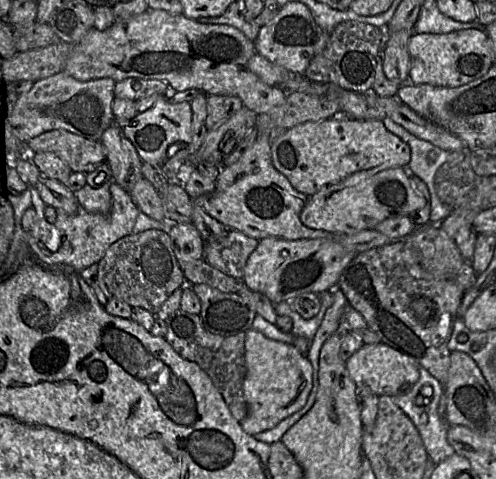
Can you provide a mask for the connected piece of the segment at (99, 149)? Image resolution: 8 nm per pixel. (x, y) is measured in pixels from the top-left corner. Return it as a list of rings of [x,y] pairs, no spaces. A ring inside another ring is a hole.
[[[63,129],[36,135],[34,148],[36,152],[54,153],[72,172],[89,171],[106,161],[106,150],[101,141],[89,140]]]

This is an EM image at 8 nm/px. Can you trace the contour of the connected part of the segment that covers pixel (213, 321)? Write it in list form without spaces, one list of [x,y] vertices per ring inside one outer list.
[[[205,284],[186,286],[190,286],[200,300],[201,308],[198,315],[207,331],[230,336],[251,330],[258,314],[244,298]]]

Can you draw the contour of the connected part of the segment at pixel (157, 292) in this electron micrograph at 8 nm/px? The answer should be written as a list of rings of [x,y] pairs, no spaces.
[[[148,229],[128,234],[114,242],[97,262],[95,282],[103,283],[116,299],[132,308],[142,308],[156,313],[176,290],[186,285],[186,279],[178,263],[175,246],[168,232]]]

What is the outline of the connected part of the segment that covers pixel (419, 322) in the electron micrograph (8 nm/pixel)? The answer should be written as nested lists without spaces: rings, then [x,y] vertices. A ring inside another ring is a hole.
[[[429,223],[416,227],[397,243],[356,253],[343,270],[335,289],[340,289],[350,307],[363,316],[366,327],[377,334],[379,342],[407,356],[419,367],[426,369],[440,384],[445,385],[451,352],[461,351],[470,356],[470,351],[479,350],[479,344],[471,344],[471,339],[459,342],[462,332],[458,309],[463,295],[473,284],[475,275],[472,264],[462,257],[454,240],[447,236],[439,224]]]

